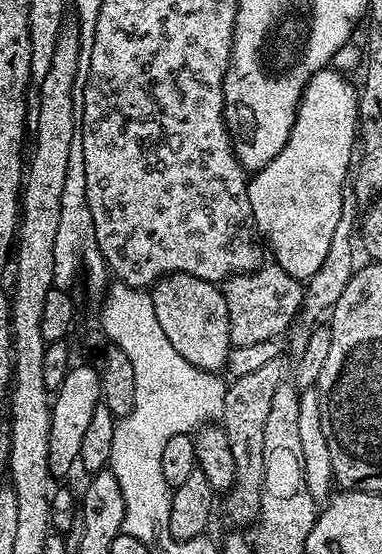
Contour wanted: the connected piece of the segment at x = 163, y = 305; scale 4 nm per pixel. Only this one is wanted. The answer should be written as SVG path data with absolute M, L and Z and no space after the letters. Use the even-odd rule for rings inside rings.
M174 274L158 280L151 295L155 318L159 318L159 326L163 334L167 334L171 346L175 346L191 366L202 368L204 372L220 373L228 365L231 351L229 311L224 291L216 283Z

